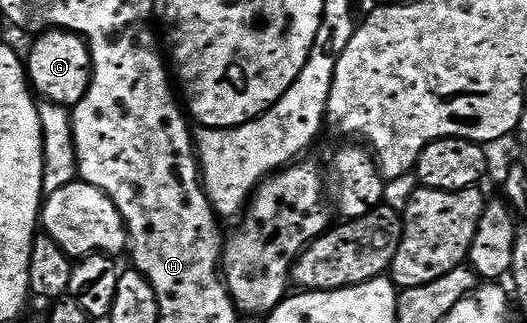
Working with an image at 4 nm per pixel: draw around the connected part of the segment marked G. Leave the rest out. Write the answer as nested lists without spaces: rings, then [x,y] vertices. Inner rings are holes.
[[[45,31],[25,55],[27,77],[40,100],[73,109],[91,84],[91,54],[87,42],[71,31]]]

